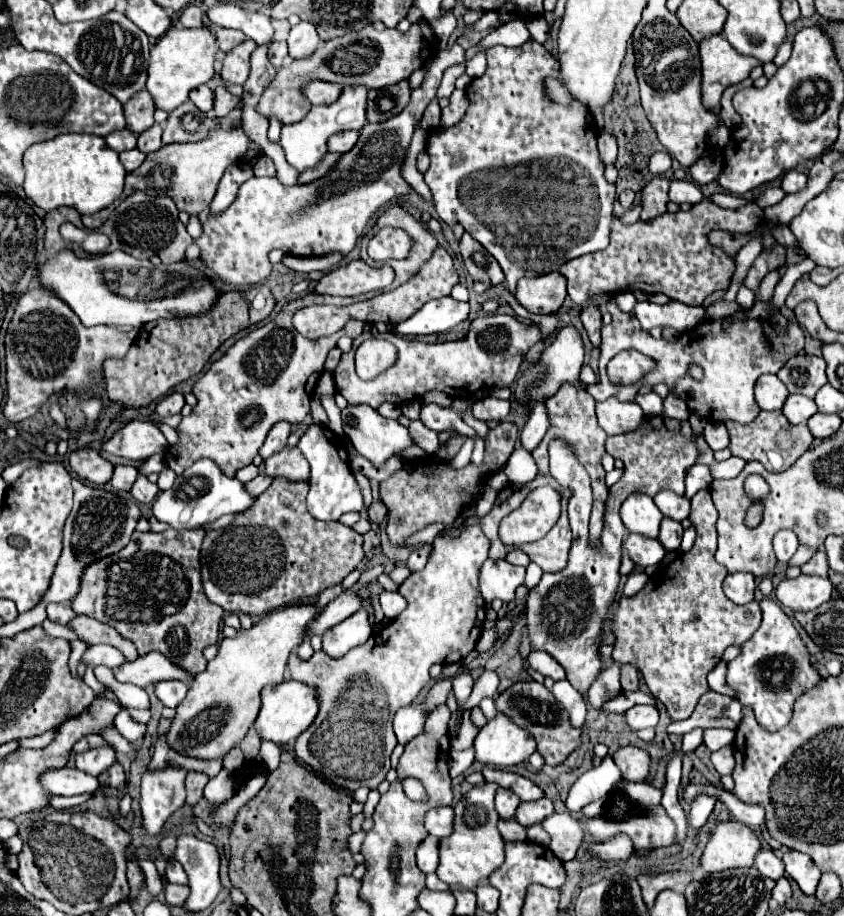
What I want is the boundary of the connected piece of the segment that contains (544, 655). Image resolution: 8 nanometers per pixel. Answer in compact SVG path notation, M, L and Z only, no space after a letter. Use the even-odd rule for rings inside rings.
M532 650L530 656L528 656L528 662L534 670L538 670L542 676L550 676L554 680L564 680L566 674L564 674L564 668L548 654L548 652L542 652L542 650Z

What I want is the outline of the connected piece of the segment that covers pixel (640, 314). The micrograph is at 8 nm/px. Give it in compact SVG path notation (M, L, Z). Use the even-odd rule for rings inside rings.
M638 302L634 308L634 316L640 320L640 326L644 330L658 326L658 328L672 328L680 334L698 326L704 320L706 310L702 306L696 308L680 302L668 302L664 306L652 302Z

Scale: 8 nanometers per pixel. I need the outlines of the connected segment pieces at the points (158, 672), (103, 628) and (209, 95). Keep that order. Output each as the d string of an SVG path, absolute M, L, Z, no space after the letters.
M158 652L138 656L134 662L126 662L112 672L118 682L130 682L140 688L162 680L186 680L186 672L178 670L172 662L168 662L166 656Z
M76 616L74 622L70 622L70 626L76 630L80 640L84 640L88 644L110 644L110 646L116 646L118 650L122 650L126 654L128 660L134 660L138 656L136 654L136 646L134 646L132 640L122 638L114 628L98 622L96 618Z
M198 86L190 92L190 102L194 102L194 106L202 112L210 112L212 110L212 100L214 100L214 92L208 86Z

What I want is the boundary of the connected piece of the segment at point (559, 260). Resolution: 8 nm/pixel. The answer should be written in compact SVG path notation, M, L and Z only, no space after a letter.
M530 40L524 46L518 48L508 48L508 46L492 46L486 50L488 56L488 68L480 78L474 78L470 82L470 108L466 110L466 116L458 122L458 126L452 126L450 130L432 130L428 134L426 140L426 152L430 156L430 168L424 174L424 182L428 184L430 192L432 192L432 204L440 216L442 222L446 222L448 226L452 224L462 224L464 230L476 238L500 264L506 280L504 286L510 290L510 294L516 294L516 282L520 278L526 276L542 276L548 272L558 270L564 262L590 254L590 252L598 252L604 250L608 246L608 238L610 238L610 222L612 222L612 204L616 200L616 186L606 182L604 178L604 164L598 156L598 148L596 148L596 138L598 138L598 126L590 114L590 110L586 106L582 106L580 102L572 102L570 106L558 104L554 100L548 98L546 94L546 78L554 76L558 78L560 74L560 64L556 58L552 58L552 54L538 42Z

